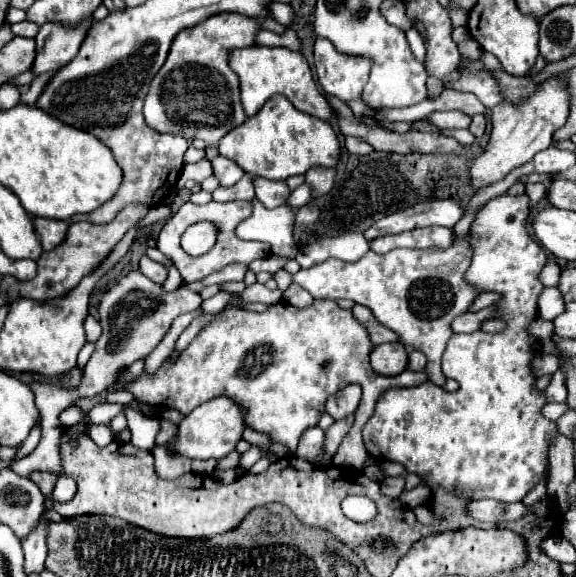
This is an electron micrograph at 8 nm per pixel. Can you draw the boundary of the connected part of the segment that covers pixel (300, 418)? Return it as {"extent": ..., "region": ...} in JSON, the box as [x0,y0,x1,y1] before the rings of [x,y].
{"extent":[129,299,429,469],"region":[[[315,299],[309,307],[303,309],[293,307],[287,301],[279,301],[275,305],[269,305],[269,309],[263,313],[225,307],[219,315],[213,317],[211,323],[207,323],[197,333],[197,337],[189,343],[189,347],[179,355],[177,361],[165,361],[155,375],[143,373],[135,383],[129,385],[129,391],[137,397],[137,401],[149,403],[153,407],[171,407],[181,411],[183,415],[189,415],[203,401],[211,401],[215,397],[225,395],[243,409],[245,427],[265,433],[271,441],[295,451],[303,431],[315,427],[321,415],[325,413],[325,401],[331,395],[335,395],[341,387],[357,383],[363,389],[361,407],[355,413],[355,425],[347,433],[339,451],[333,455],[333,465],[361,469],[367,459],[367,451],[361,441],[361,425],[365,425],[371,417],[377,397],[389,387],[413,387],[429,381],[427,371],[405,371],[405,375],[397,377],[383,377],[377,373],[373,375],[373,367],[369,365],[371,351],[373,343],[365,325],[361,325],[353,317],[351,309],[341,309],[337,301],[331,299]]]}

